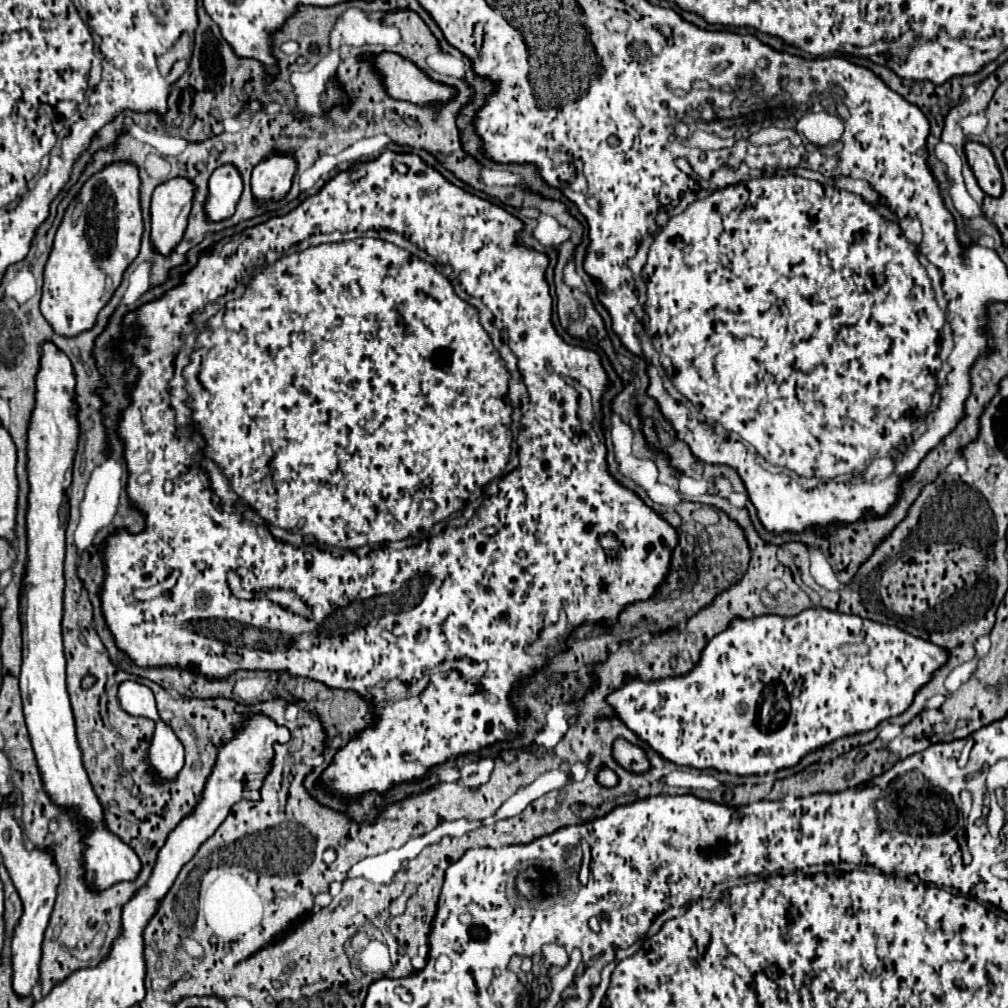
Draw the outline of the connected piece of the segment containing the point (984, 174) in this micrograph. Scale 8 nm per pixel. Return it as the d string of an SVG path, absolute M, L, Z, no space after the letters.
M966 142L964 154L978 180L978 186L990 196L1002 194L1002 176L1000 176L1000 170L996 168L992 152L984 144Z

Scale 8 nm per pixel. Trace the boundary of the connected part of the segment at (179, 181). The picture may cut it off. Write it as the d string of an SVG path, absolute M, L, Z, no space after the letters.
M176 176L156 186L152 194L152 242L162 254L168 254L182 238L192 208L196 186L184 176Z

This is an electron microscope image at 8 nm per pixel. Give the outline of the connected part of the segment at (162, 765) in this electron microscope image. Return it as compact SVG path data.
M156 718L156 732L148 750L148 760L152 770L166 780L174 780L178 770L184 766L182 742L162 718Z

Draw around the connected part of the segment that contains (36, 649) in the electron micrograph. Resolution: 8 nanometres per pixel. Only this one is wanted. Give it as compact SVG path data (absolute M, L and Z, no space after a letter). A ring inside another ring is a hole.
M42 342L36 374L36 404L28 424L28 562L20 590L22 622L22 672L20 692L26 726L42 772L44 790L58 806L66 806L86 820L90 834L84 838L84 868L92 888L104 890L122 880L136 880L142 862L136 852L102 824L102 806L88 782L74 732L74 716L66 692L66 660L62 646L62 590L64 590L64 532L68 524L66 490L72 482L72 460L78 442L78 422L74 418L74 372L68 356L52 342Z

